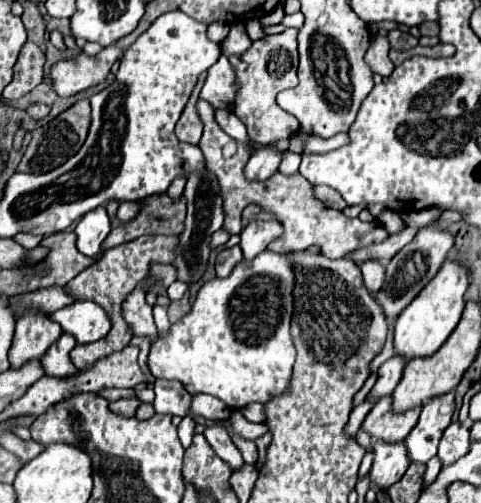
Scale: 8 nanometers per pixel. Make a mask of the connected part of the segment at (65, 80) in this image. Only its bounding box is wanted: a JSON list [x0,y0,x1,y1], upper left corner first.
[49,47,123,97]

